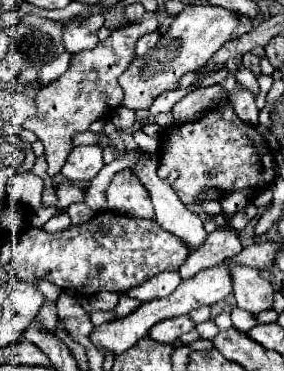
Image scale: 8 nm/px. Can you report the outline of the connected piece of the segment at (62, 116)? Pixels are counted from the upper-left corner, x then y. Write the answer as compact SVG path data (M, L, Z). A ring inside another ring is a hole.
M145 17L139 23L123 25L111 31L111 37L103 43L97 43L95 49L75 53L71 59L69 69L49 83L41 87L35 95L37 103L37 117L29 119L22 124L23 129L33 131L39 141L45 145L45 159L47 159L47 175L55 177L65 159L72 150L72 139L77 131L87 131L89 125L97 119L107 117L113 109L117 109L123 101L123 89L117 77L129 67L135 57L135 41L151 31L157 31L159 21L155 17Z

